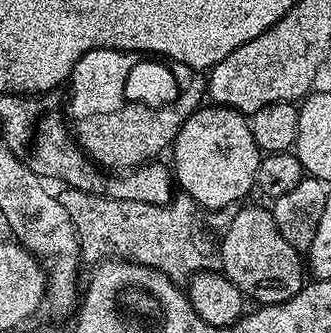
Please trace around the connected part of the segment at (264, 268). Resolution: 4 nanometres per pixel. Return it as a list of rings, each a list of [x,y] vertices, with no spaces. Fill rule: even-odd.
[[[247,205],[240,207],[245,209],[235,210],[237,213],[220,241],[219,268],[249,302],[256,301],[252,303],[257,306],[286,303],[286,299],[294,299],[306,284],[306,265],[301,250],[290,247],[290,243],[282,239],[282,231],[278,231],[274,223],[271,208]]]

